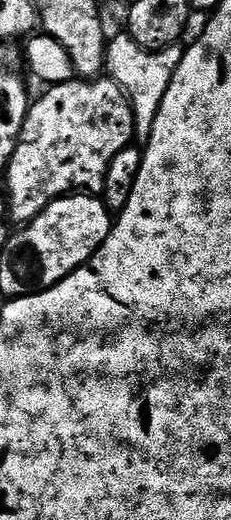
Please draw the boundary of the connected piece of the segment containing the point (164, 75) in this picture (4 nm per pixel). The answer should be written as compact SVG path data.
M121 31L118 37L110 36L105 46L105 67L108 76L129 99L133 109L133 123L138 138L147 139L153 130L155 119L159 115L159 107L163 103L163 95L167 95L167 87L171 87L171 79L183 59L185 49L180 44L162 45L159 49L147 49L135 43L128 32Z

